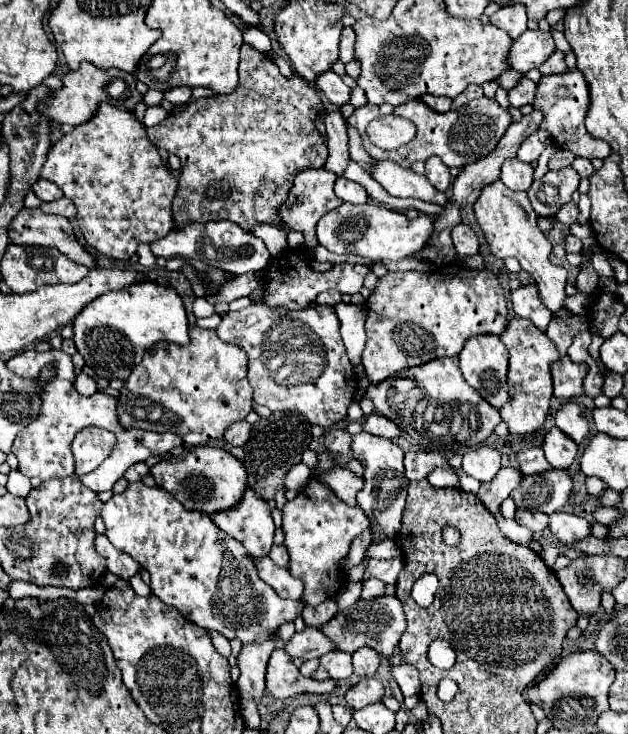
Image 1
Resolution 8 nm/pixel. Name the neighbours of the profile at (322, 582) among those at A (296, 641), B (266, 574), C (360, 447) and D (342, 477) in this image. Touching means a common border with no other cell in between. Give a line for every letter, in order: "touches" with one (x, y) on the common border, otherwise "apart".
A: apart
B: touches (299, 579)
C: touches (364, 513)
D: touches (335, 492)

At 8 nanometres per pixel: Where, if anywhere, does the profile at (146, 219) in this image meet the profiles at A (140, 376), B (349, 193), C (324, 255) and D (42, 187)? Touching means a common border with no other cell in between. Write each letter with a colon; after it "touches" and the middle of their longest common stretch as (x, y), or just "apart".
A: apart
B: apart
C: apart
D: touches (54, 184)

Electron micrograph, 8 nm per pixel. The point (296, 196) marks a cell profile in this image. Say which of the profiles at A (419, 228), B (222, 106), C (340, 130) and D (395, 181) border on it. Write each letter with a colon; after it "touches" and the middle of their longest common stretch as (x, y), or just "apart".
A: touches (320, 219)
B: touches (290, 191)
C: touches (330, 171)
D: apart

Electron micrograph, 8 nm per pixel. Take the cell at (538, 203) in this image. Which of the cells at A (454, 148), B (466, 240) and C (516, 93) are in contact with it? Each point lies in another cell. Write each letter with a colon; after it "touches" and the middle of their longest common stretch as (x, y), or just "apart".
A: apart
B: apart
C: apart

